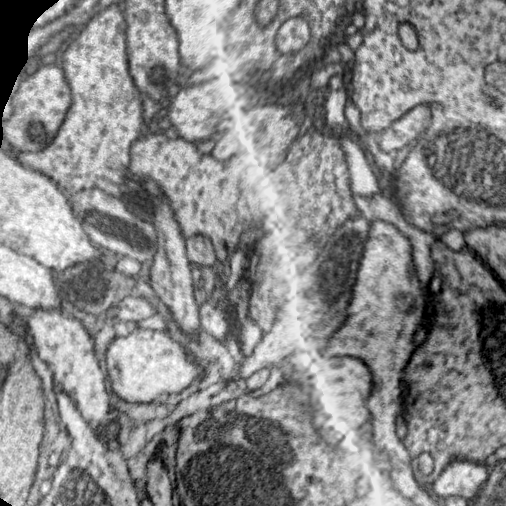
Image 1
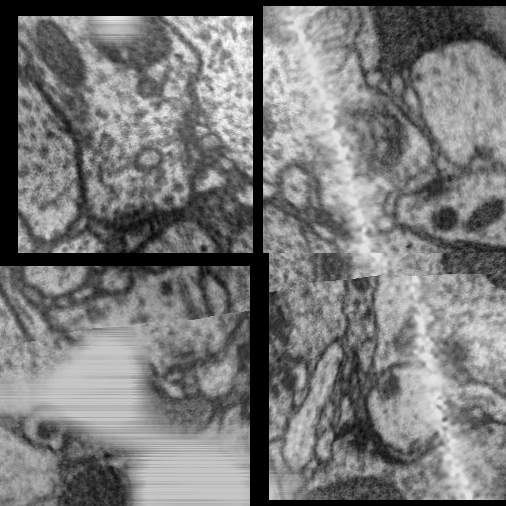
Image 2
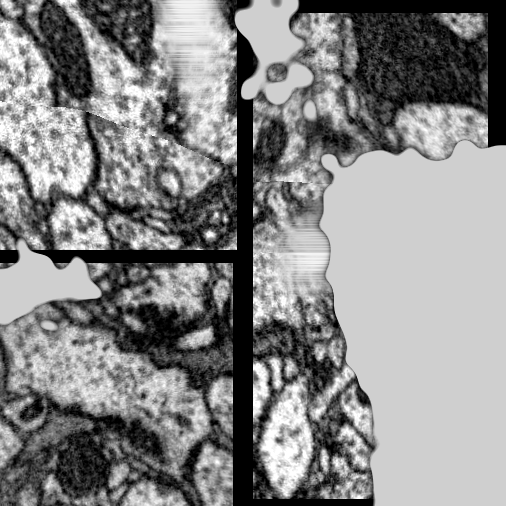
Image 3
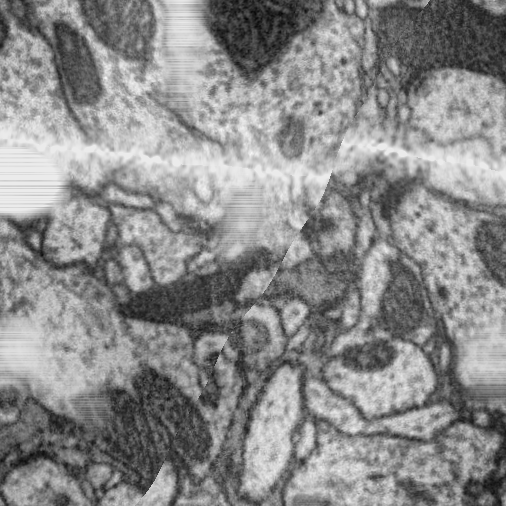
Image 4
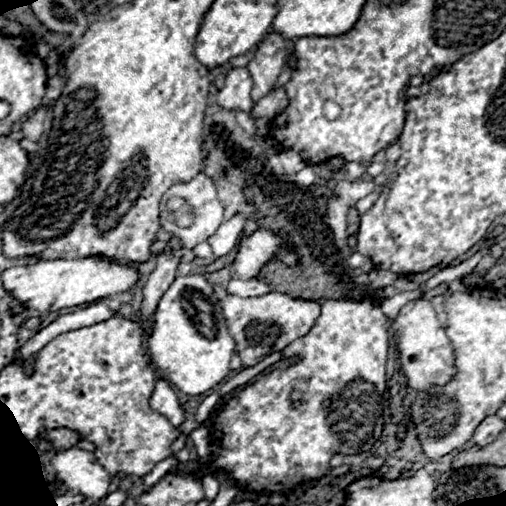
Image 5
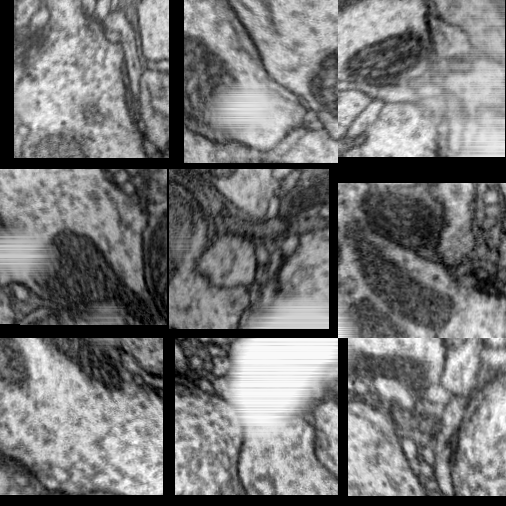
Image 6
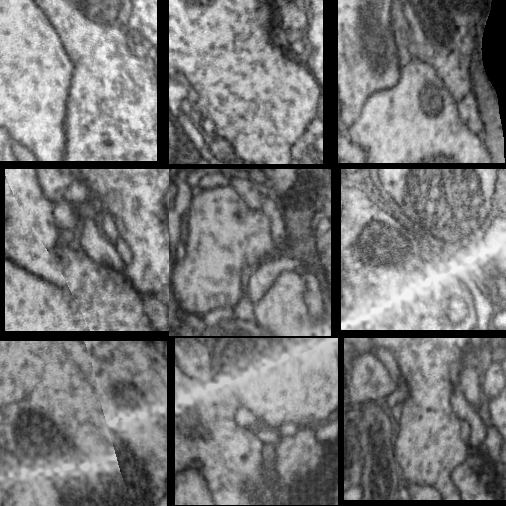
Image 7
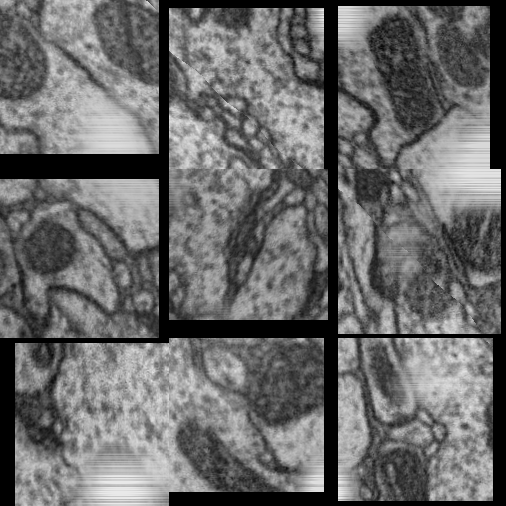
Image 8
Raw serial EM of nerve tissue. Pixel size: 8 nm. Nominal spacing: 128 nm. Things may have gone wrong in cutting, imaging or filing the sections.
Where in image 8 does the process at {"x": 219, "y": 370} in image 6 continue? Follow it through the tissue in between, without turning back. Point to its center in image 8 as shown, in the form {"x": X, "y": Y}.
{"x": 122, "y": 278}

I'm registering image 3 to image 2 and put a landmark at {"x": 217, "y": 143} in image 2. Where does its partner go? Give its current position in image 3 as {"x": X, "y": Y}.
{"x": 190, "y": 129}

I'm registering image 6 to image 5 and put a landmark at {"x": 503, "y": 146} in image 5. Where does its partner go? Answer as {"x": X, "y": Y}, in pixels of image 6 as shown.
{"x": 48, "y": 230}

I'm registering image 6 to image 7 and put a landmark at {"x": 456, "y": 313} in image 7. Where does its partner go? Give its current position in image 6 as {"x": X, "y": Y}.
{"x": 37, "y": 82}

